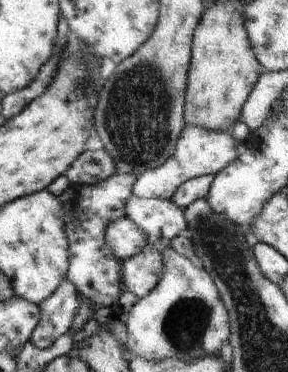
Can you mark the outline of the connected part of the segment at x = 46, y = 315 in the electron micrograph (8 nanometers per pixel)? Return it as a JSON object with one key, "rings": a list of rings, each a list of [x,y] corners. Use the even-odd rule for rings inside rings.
{"rings":[[[63,279],[61,285],[39,303],[41,320],[30,338],[35,348],[50,349],[59,337],[72,331],[73,317],[82,303],[81,297],[75,285]]]}

